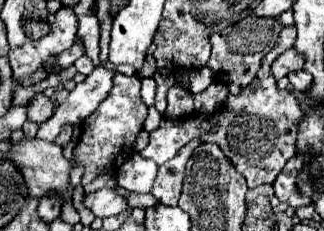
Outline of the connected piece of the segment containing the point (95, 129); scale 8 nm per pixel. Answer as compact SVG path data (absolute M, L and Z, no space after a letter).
M115 74L113 88L109 96L101 102L101 108L87 116L81 124L81 138L75 146L75 160L85 168L81 184L89 184L99 174L115 174L119 166L133 154L133 144L137 134L143 128L143 120L147 116L147 106L139 94L139 78L137 76L123 76Z

